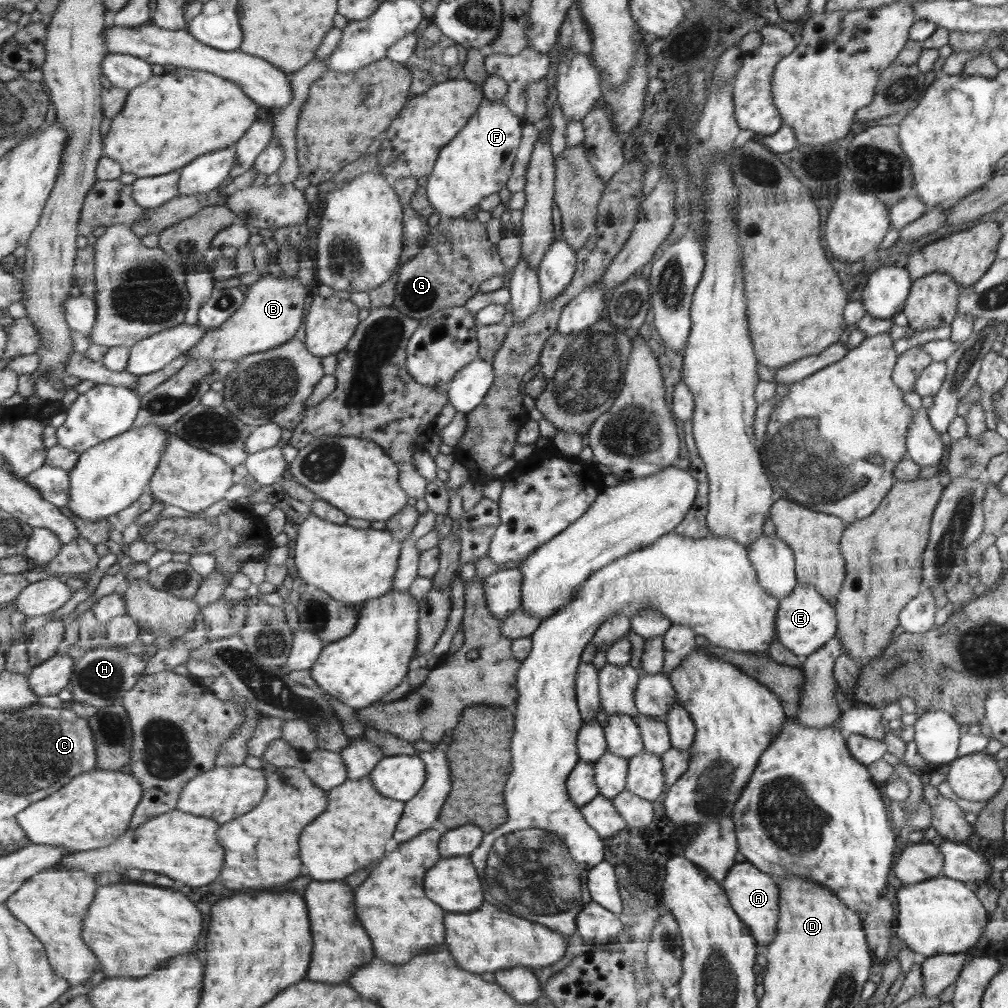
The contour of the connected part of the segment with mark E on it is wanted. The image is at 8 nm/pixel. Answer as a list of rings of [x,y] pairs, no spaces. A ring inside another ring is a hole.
[[[798,583],[790,595],[781,598],[779,609],[776,622],[777,638],[780,643],[801,659],[820,650],[836,634],[834,608],[826,600],[822,600],[821,593],[813,584]]]

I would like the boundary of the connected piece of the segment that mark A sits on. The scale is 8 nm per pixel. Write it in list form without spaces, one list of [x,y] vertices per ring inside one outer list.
[[[750,862],[736,864],[723,882],[725,892],[729,894],[729,901],[736,913],[752,929],[753,937],[758,945],[770,945],[778,932],[780,920],[781,886],[768,873],[761,872]]]

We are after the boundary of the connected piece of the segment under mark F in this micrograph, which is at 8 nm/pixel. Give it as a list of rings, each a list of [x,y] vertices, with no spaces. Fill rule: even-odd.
[[[485,99],[460,134],[454,136],[454,144],[446,144],[446,152],[438,156],[438,164],[427,177],[426,194],[434,212],[446,218],[462,218],[483,198],[508,187],[520,136],[524,136],[520,130],[522,122],[508,105]]]

